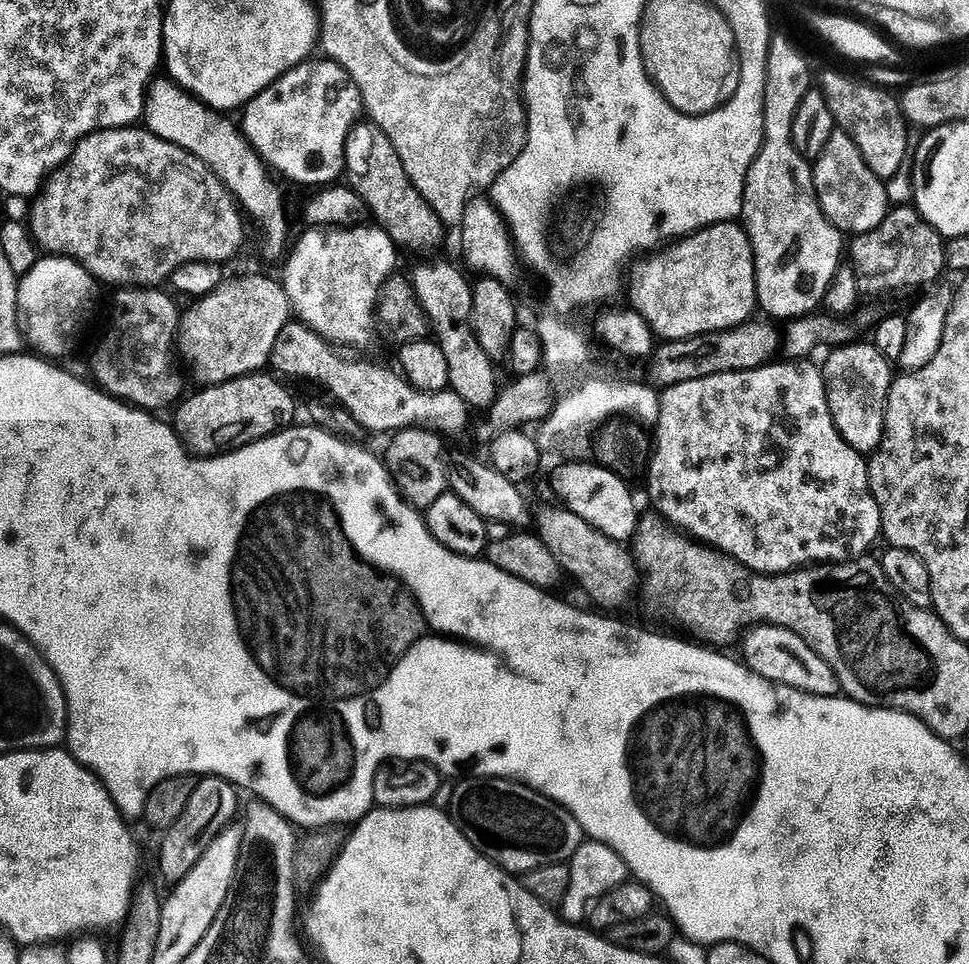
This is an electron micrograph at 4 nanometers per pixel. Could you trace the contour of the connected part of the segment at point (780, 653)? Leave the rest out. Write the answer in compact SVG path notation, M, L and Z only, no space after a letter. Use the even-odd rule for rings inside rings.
M758 624L747 631L742 637L744 644L743 663L753 672L775 684L797 688L815 696L839 696L842 689L834 674L831 663L815 652L813 645L798 634L773 624Z

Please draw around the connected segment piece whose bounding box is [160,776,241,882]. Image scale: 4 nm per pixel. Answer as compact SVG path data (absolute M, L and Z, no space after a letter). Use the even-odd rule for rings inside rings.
M205 776L196 780L194 794L190 794L190 802L186 802L186 810L182 810L182 818L174 822L163 833L164 841L160 844L160 872L171 882L179 882L198 866L198 858L206 854L206 850L223 828L229 827L236 816L236 807L240 804L241 793L236 785L221 776Z

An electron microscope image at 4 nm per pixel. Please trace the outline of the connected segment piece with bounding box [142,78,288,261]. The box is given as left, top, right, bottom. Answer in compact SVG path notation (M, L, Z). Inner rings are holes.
M153 79L148 85L148 96L144 100L143 127L158 138L206 162L208 169L230 189L239 207L249 217L252 215L256 219L256 224L264 235L261 254L268 260L283 261L286 256L284 243L288 240L288 216L284 213L284 196L275 184L277 181L268 165L248 145L248 139L245 138L243 131L228 121L231 119L227 115L203 104L198 97L181 88L175 80L160 79Z

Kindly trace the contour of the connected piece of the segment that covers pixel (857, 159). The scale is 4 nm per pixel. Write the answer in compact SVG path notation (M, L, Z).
M836 130L829 144L814 160L812 169L816 197L826 218L837 230L853 237L866 234L877 228L888 217L890 203L885 181L880 180L863 160L859 146L847 132Z

